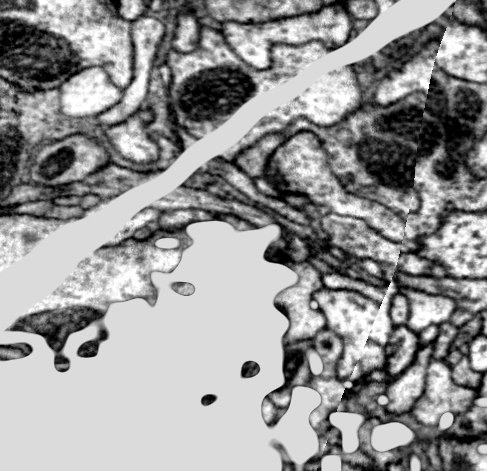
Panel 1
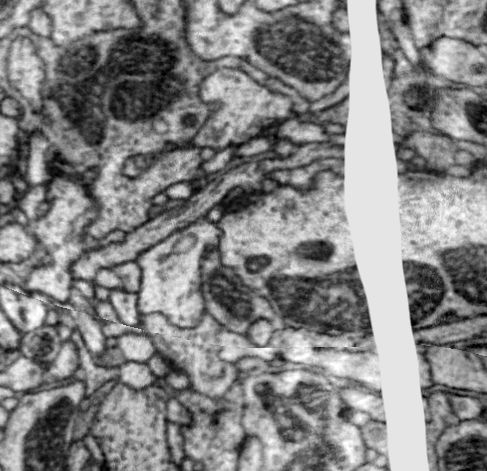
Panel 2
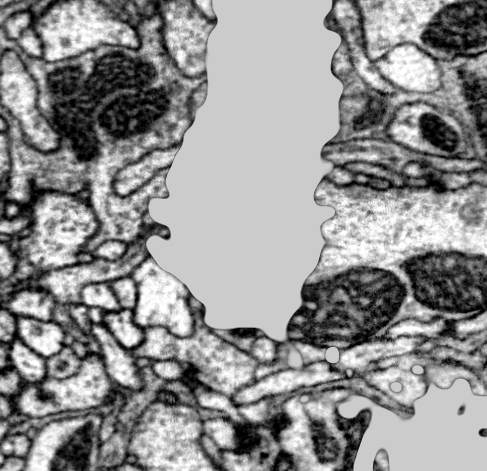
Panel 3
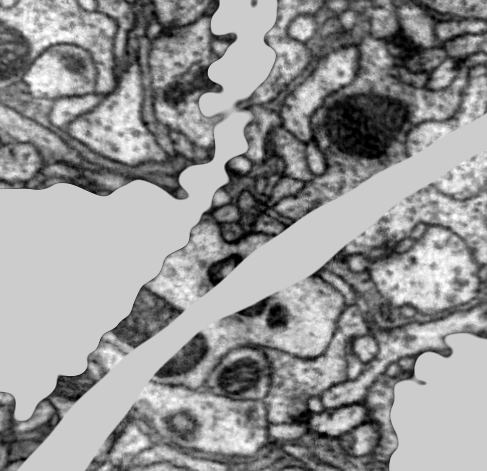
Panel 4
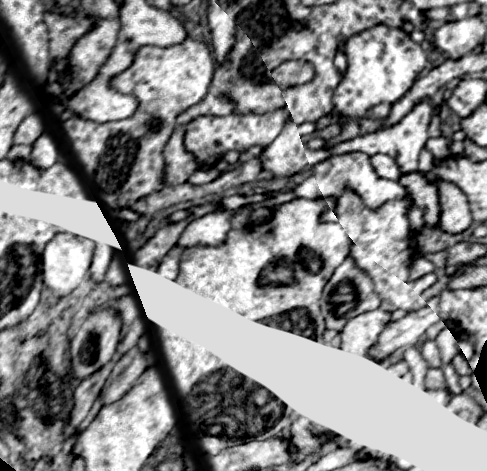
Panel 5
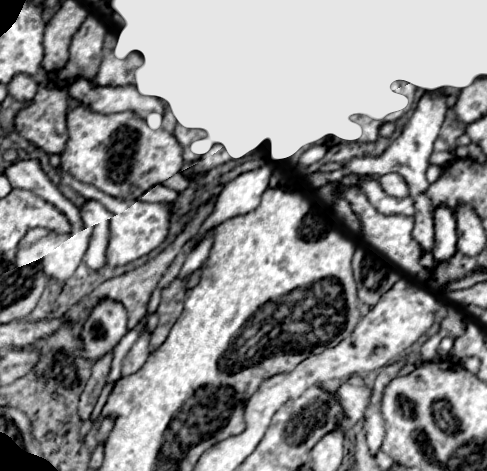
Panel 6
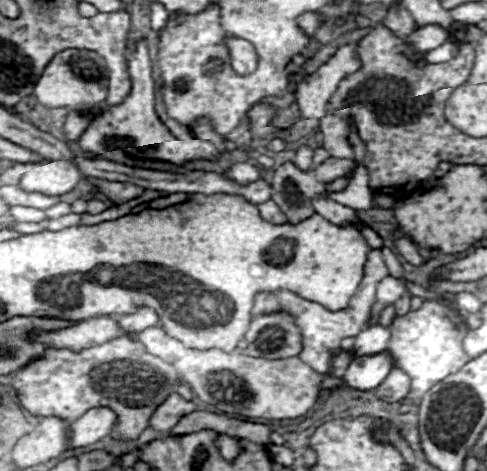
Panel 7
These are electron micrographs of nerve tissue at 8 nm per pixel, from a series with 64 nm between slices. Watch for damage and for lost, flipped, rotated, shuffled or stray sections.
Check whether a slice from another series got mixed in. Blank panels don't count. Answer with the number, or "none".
none

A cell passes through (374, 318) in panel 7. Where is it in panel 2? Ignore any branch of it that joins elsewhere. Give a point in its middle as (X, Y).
(130, 274)

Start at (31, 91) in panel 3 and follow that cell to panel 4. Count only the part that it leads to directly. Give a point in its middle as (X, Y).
(461, 171)

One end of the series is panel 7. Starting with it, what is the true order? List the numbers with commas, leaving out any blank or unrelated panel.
7, 4, 6, 5, 1, 3, 2

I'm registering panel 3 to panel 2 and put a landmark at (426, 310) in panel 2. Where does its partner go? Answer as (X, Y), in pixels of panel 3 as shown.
(383, 318)

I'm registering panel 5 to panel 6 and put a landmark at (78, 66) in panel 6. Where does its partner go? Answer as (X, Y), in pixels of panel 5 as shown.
(85, 72)

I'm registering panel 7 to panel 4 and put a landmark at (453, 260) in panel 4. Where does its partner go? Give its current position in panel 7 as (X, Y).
(477, 197)

